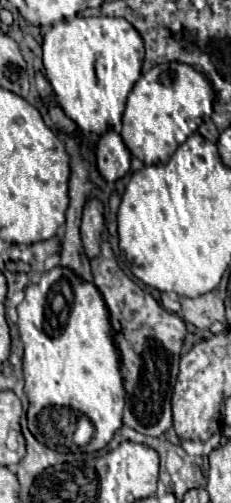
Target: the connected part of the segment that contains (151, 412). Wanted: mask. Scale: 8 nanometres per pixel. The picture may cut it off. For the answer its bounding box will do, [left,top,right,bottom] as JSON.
[91,241,187,437]

